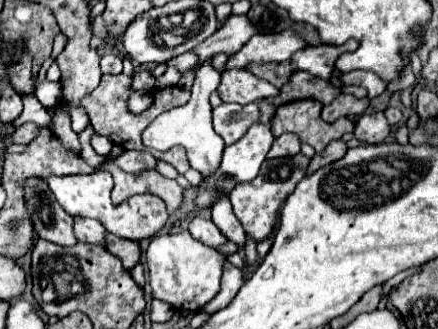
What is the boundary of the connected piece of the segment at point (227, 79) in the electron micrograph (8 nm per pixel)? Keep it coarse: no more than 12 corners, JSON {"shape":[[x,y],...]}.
{"shape":[[245,68],[223,72],[217,92],[237,104],[279,96]]}

